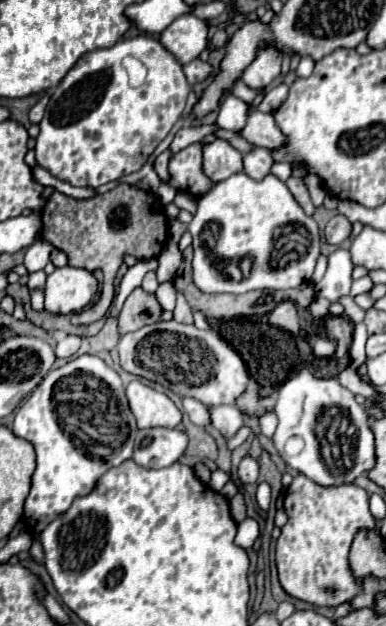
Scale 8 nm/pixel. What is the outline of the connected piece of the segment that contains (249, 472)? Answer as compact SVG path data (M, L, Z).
M245 455L239 463L239 479L241 483L255 483L257 481L257 475L259 475L259 463L257 459L253 459L251 455Z

